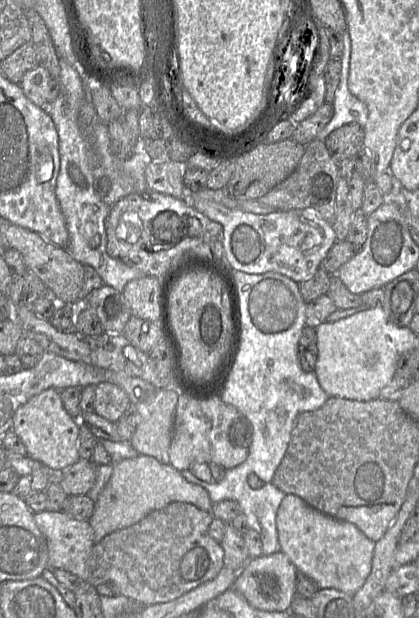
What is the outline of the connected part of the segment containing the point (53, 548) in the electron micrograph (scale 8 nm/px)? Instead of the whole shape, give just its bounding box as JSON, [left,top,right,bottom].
[34,511,94,582]

